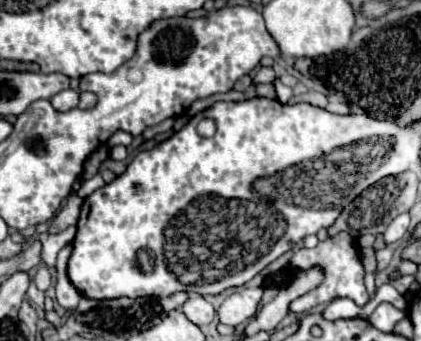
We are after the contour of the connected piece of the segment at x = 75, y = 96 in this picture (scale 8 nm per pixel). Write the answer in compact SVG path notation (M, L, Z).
M72 88L62 90L62 92L58 92L56 96L50 98L50 102L54 104L54 108L58 108L62 112L76 108L78 106L78 100L80 100L80 92L78 90L72 90Z

